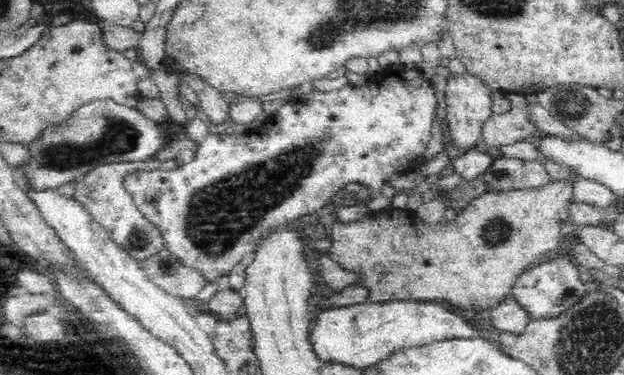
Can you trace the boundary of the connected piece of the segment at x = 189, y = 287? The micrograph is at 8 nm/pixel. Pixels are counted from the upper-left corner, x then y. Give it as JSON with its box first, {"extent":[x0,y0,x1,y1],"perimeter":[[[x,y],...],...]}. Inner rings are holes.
{"extent":[138,248,206,299],"perimeter":[[[166,248],[138,262],[150,281],[177,298],[194,299],[206,285],[195,269],[184,267]]]}

